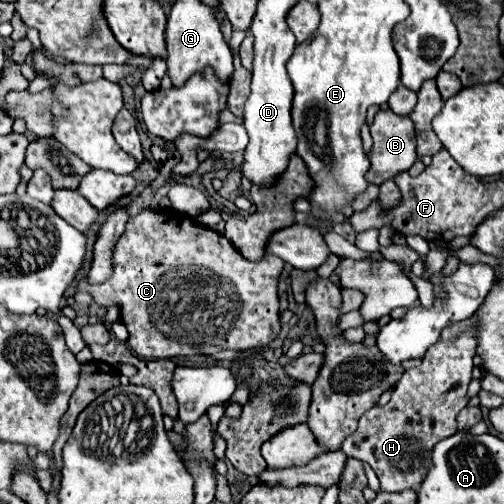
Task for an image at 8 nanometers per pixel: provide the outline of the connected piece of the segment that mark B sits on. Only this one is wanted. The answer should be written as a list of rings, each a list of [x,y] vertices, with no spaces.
[[[382,109],[376,113],[372,125],[370,125],[370,133],[372,133],[372,149],[368,153],[370,157],[370,169],[366,173],[366,181],[374,183],[374,185],[382,185],[388,179],[394,179],[396,175],[408,171],[414,161],[418,159],[416,155],[416,131],[412,125],[410,117],[400,117],[390,109]]]

